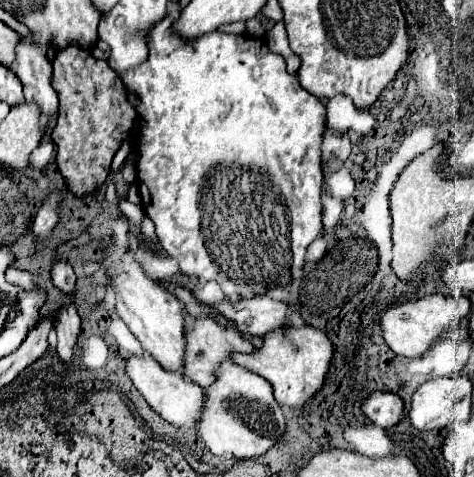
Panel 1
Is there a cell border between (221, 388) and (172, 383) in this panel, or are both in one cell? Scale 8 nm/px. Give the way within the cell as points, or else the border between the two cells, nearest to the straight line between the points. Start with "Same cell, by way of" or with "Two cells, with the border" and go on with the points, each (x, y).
Two cells, with the border (199, 438), (199, 418), (202, 416), (203, 404), (205, 404), (206, 402), (205, 388)

